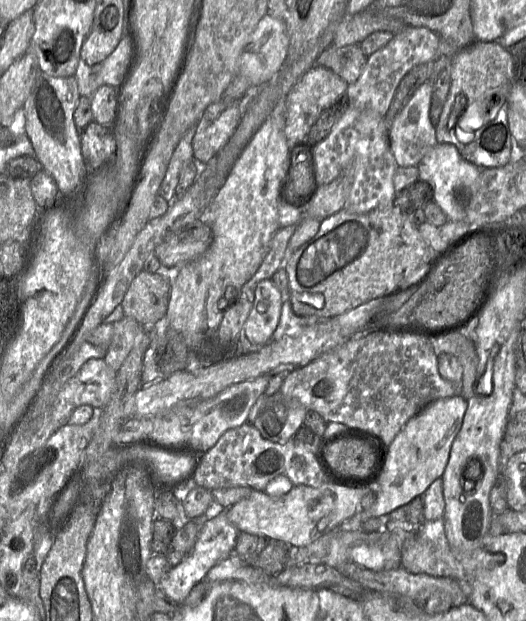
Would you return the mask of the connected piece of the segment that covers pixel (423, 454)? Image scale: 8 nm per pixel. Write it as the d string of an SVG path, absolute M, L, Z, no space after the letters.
M462 396L438 399L422 411L412 417L396 435L394 440L387 446L387 457L383 471L378 482L373 485L375 502L367 510L357 512L353 517L347 519L336 531L357 531L362 524L371 518L387 515L395 509L409 503L414 498L421 497L428 487L438 478L442 478L446 469L453 442L461 430L464 415L467 410L467 400Z

